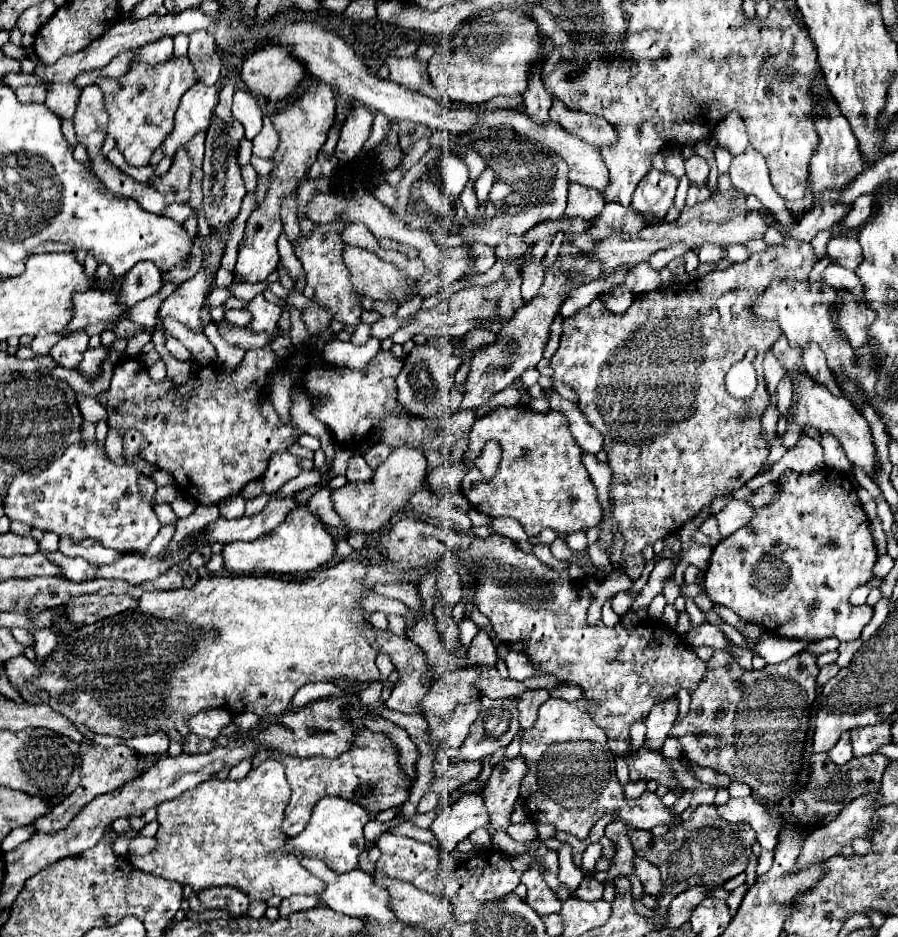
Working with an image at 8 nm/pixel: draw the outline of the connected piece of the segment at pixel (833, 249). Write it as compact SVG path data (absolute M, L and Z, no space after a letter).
M836 236L836 238L830 238L828 248L826 248L826 256L832 258L834 264L840 264L848 270L856 270L858 262L862 258L862 248L856 238Z

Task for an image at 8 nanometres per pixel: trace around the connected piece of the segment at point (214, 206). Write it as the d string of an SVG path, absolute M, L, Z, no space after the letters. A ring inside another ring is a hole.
M212 116L210 126L206 130L206 154L202 162L202 192L204 192L204 212L208 218L208 224L212 228L224 228L228 220L232 218L232 212L238 214L240 202L246 194L242 176L240 176L240 166L238 166L238 144L244 138L244 128L238 120L224 122L218 116Z

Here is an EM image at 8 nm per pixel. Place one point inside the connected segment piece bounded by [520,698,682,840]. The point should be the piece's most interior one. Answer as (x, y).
(571, 781)

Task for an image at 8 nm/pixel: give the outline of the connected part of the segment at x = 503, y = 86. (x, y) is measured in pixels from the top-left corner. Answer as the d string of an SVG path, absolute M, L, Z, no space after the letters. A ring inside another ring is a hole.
M502 8L498 12L476 16L470 22L464 22L464 28L460 30L460 34L456 34L450 44L440 46L436 54L430 58L428 74L432 76L432 84L438 90L440 98L450 98L464 104L480 104L500 94L504 96L522 94L526 90L528 70L538 60L542 60L542 56L540 56L540 32L536 22L522 10Z

